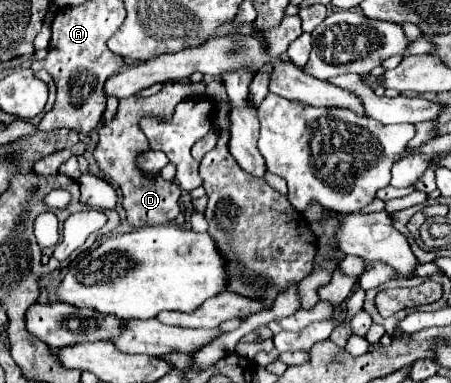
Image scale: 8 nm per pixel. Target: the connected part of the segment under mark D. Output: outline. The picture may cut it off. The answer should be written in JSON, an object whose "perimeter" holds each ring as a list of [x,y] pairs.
{"perimeter":[[[163,83],[163,89],[157,95],[143,97],[143,99],[135,99],[135,97],[119,99],[115,117],[97,129],[99,143],[93,151],[93,155],[95,155],[101,171],[121,187],[123,207],[127,211],[127,223],[131,227],[171,223],[179,215],[179,197],[181,197],[181,189],[177,183],[165,181],[159,175],[155,179],[147,179],[147,175],[143,175],[137,169],[137,163],[135,163],[137,155],[149,149],[149,141],[143,135],[143,131],[139,129],[139,119],[145,115],[169,117],[177,103],[201,93],[197,87],[199,85],[193,85],[193,83]]]}

